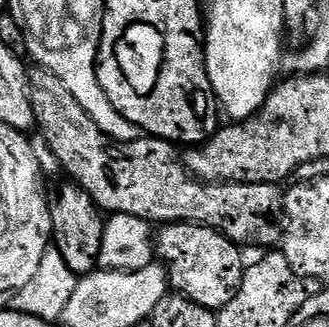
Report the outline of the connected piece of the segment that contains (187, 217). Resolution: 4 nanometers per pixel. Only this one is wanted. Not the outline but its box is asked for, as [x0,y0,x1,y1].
[28,68,285,247]

